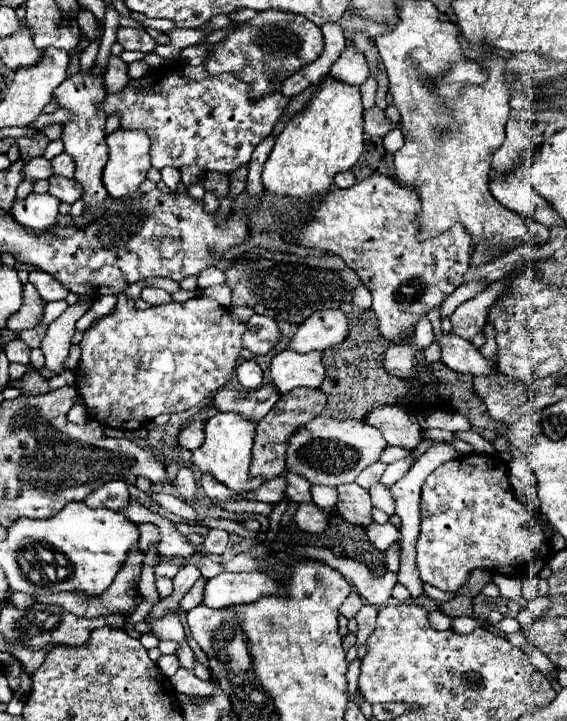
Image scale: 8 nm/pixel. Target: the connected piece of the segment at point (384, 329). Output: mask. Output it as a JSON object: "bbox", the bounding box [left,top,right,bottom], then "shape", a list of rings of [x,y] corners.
{"bbox":[291,175,471,339],"shape":[[[371,175],[353,187],[327,193],[317,209],[313,207],[311,221],[303,229],[291,233],[291,237],[305,247],[325,249],[339,255],[353,271],[357,271],[359,279],[373,295],[373,311],[379,319],[379,331],[387,339],[399,339],[403,333],[415,329],[415,323],[421,315],[425,315],[435,305],[441,305],[463,283],[463,275],[469,269],[471,257],[471,235],[461,223],[453,225],[439,237],[419,241],[419,213],[421,197],[417,189],[411,185],[401,185],[395,177]]]}

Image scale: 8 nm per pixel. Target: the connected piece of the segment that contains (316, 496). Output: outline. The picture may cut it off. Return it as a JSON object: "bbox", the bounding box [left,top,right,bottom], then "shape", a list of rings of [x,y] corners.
{"bbox":[311,485,337,509],"shape":[[[313,485],[313,487],[311,487],[311,495],[313,495],[313,501],[315,501],[321,509],[325,509],[325,507],[335,509],[335,505],[337,505],[337,489],[333,489],[333,487]]]}

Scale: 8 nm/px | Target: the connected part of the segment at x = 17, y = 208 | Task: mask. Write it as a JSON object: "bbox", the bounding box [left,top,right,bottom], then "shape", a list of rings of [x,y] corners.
{"bbox":[11,193,59,231],"shape":[[[31,193],[25,201],[15,201],[11,215],[23,227],[29,227],[35,231],[47,231],[57,223],[57,217],[59,217],[57,209],[59,209],[59,201],[53,195]]]}

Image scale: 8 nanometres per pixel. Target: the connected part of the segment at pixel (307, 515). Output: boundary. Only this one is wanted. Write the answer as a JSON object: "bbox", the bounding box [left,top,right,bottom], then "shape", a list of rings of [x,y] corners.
{"bbox":[295,503,327,533],"shape":[[[303,503],[295,513],[295,525],[307,533],[323,533],[327,529],[327,519],[315,503]]]}

